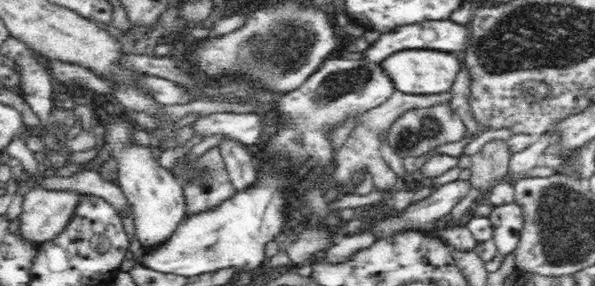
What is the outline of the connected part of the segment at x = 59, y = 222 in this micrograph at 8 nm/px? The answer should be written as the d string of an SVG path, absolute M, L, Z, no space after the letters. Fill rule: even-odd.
M36 189L28 193L22 207L20 233L41 243L55 239L75 219L87 196L86 192L71 189Z

